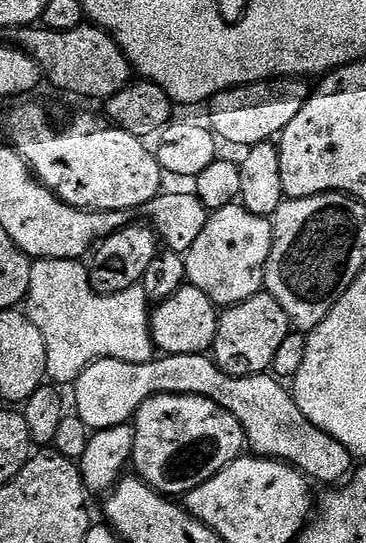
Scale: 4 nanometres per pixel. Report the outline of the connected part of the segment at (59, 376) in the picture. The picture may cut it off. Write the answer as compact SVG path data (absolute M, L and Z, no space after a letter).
M35 261L24 312L42 331L46 343L47 377L55 385L73 385L82 370L95 360L146 364L154 359L150 301L144 286L139 284L113 296L101 296L91 288L89 267L83 261Z

